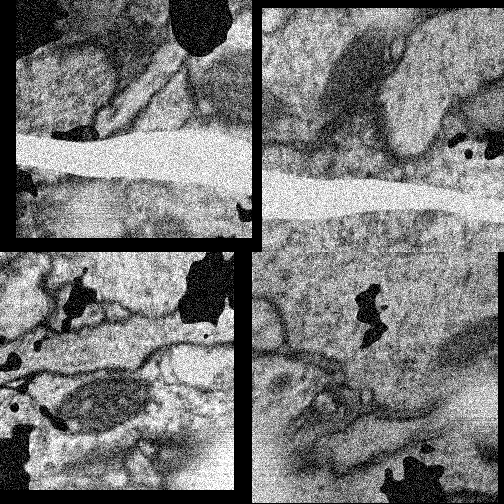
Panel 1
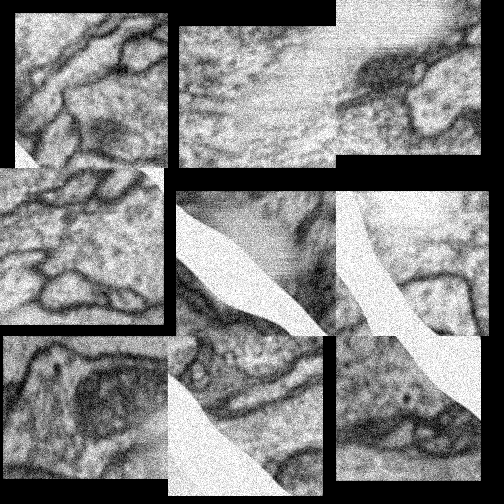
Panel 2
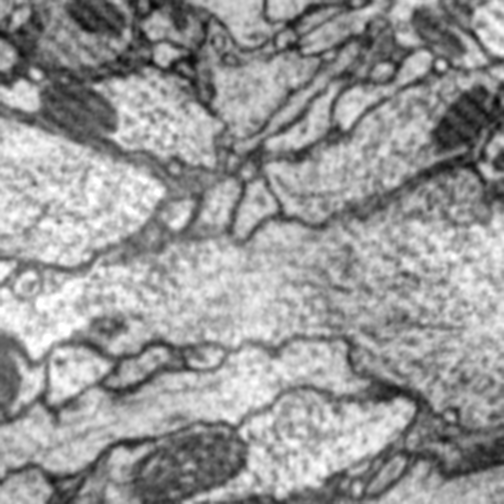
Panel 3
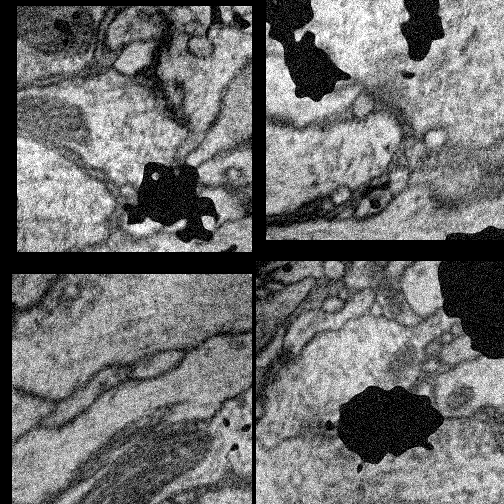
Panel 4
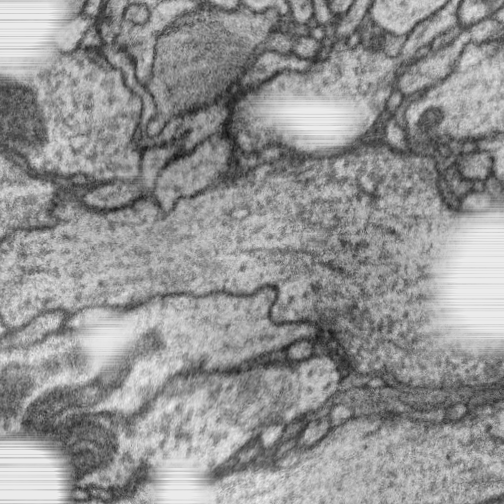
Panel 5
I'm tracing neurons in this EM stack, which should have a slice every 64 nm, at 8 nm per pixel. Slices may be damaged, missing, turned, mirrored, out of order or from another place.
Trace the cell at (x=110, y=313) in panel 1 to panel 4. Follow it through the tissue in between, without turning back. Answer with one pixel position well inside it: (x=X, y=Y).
(x=155, y=365)

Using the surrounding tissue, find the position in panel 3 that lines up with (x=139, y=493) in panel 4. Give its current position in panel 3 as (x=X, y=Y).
(x=169, y=486)

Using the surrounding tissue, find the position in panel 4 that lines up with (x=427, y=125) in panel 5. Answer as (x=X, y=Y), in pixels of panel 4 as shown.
(x=467, y=393)

